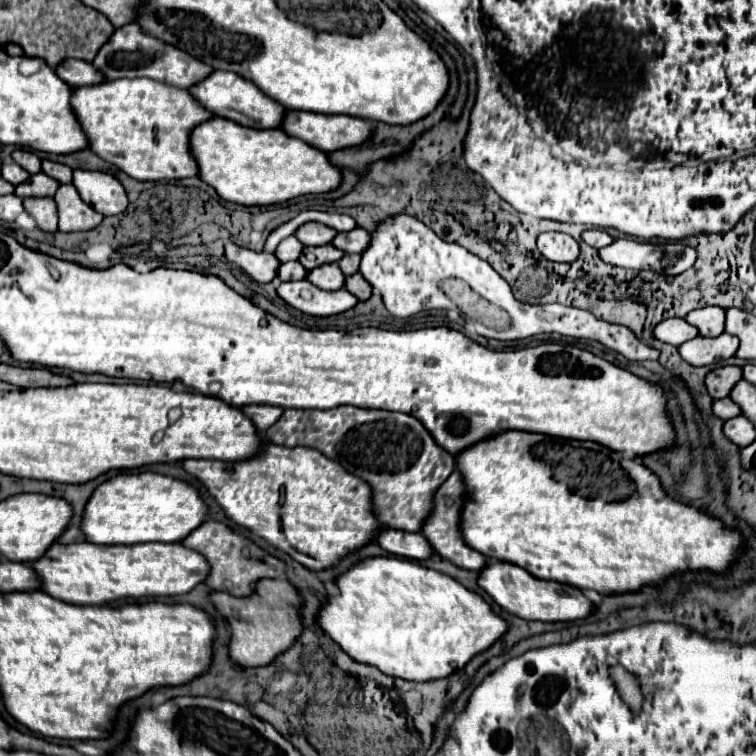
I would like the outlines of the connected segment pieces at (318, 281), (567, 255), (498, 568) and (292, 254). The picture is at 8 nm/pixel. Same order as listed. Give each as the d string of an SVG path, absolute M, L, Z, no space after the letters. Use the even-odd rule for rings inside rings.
M337 263L333 265L323 265L321 269L311 269L309 277L307 277L313 285L325 289L325 291L337 291L345 285L345 275L343 271L337 267Z
M541 233L537 247L549 261L557 263L573 263L579 257L579 243L565 233Z
M489 563L479 573L479 585L509 613L515 613L523 619L535 619L543 623L561 623L561 621L577 621L585 619L593 611L593 603L583 595L581 589L563 585L557 581L543 581L533 577L521 567L511 563Z
M293 235L293 237L287 237L285 241L281 241L281 245L275 249L275 255L281 263L287 263L287 261L297 261L301 251L303 251L303 243Z

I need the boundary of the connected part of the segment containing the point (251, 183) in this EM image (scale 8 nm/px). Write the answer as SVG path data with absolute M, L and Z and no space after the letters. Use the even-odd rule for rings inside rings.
M213 117L201 123L191 133L191 151L199 163L199 177L215 187L215 191L225 199L239 205L275 205L309 193L329 193L341 185L341 169L329 163L327 153L307 145L305 141L291 137L281 129L251 129L235 121L225 121L223 117Z

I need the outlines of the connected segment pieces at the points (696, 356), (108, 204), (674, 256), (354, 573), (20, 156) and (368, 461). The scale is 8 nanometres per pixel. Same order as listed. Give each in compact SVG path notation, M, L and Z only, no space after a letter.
M721 333L719 337L695 337L691 341L685 341L679 347L681 357L695 367L703 367L703 365L713 365L721 359L729 359L737 353L739 349L739 341L737 337L729 335L729 333Z
M73 171L73 185L77 187L77 191L81 193L81 199L89 205L93 205L93 209L97 209L97 213L101 215L119 215L127 209L129 199L127 193L123 189L123 185L119 183L117 177L109 175L109 173L101 173L101 171Z
M615 239L613 245L599 249L599 255L605 263L627 267L627 269L649 269L663 275L679 275L687 271L695 259L697 249L685 245L683 241L675 243L647 243L635 239Z
M401 557L365 559L343 573L337 579L337 587L339 595L331 597L319 611L319 625L351 659L407 681L435 681L453 675L509 629L509 623L499 617L479 593L465 589L449 575Z
M17 149L17 151L11 153L11 157L13 157L13 161L15 161L17 165L21 165L21 167L23 167L25 171L29 171L31 175L35 175L35 173L41 171L41 161L39 161L39 157L37 157L35 153L31 153L31 151Z
M351 405L327 411L287 409L281 419L265 431L265 437L273 445L317 449L325 457L341 463L353 475L357 475L359 453L359 477L373 489L375 517L389 529L409 533L421 531L425 519L433 511L435 491L455 469L455 457L445 453L429 431L415 417L405 413L357 409Z

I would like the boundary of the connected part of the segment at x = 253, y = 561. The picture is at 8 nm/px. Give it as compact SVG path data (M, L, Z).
M211 519L205 521L181 543L207 557L207 561L211 563L211 573L209 573L205 585L209 585L213 591L231 593L233 597L249 597L259 579L263 579L263 577L275 579L275 577L285 575L285 563L279 557L275 557L275 555L271 557L267 551L257 547L251 539L233 533L227 525L223 527L223 523L219 523L219 521L211 521Z

